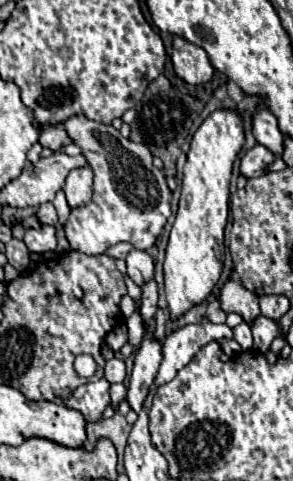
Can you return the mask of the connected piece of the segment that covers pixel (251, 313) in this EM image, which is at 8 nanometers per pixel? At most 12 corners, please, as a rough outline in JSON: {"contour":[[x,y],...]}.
{"contour":[[236,277],[220,289],[220,307],[246,323],[260,315],[258,295]]}

